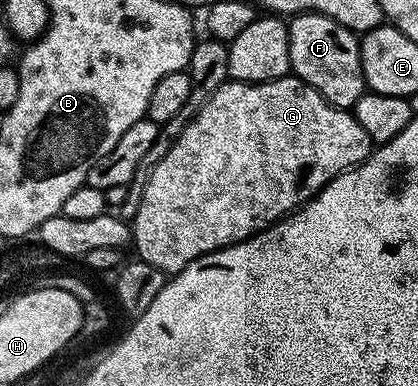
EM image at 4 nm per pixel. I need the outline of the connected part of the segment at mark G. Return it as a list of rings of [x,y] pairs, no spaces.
[[[288,75],[286,77],[278,77],[272,81],[233,81],[228,80],[227,84],[221,86],[219,90],[210,97],[205,103],[205,107],[201,107],[201,111],[198,115],[190,121],[185,127],[185,131],[181,131],[181,135],[175,138],[175,142],[171,145],[170,151],[165,155],[165,159],[161,159],[161,163],[157,163],[157,167],[153,167],[153,175],[149,175],[149,184],[145,187],[145,196],[141,198],[141,207],[137,211],[137,215],[133,219],[133,249],[136,249],[138,260],[149,263],[153,267],[157,267],[162,273],[168,275],[174,275],[180,273],[182,269],[189,263],[193,263],[197,258],[204,257],[206,253],[215,253],[219,249],[224,249],[227,245],[235,245],[239,241],[245,240],[247,237],[253,237],[256,233],[261,232],[263,229],[269,228],[274,225],[276,221],[292,214],[296,209],[307,204],[316,193],[320,193],[327,184],[329,184],[334,177],[341,175],[346,169],[352,169],[355,165],[361,164],[364,159],[373,151],[373,143],[369,139],[369,135],[365,135],[365,127],[361,127],[361,123],[357,123],[354,112],[338,109],[333,107],[327,102],[324,97],[318,93],[313,87],[309,87],[302,81],[301,78],[294,75]]]

